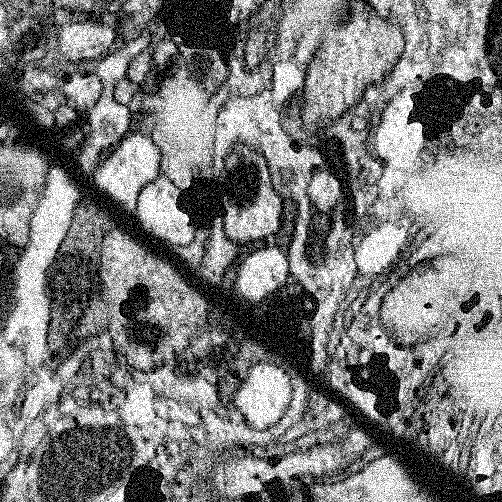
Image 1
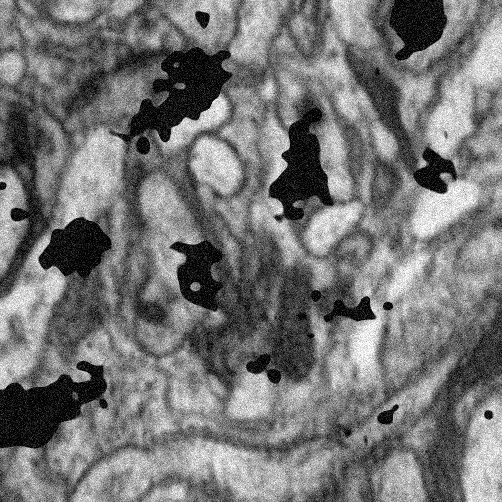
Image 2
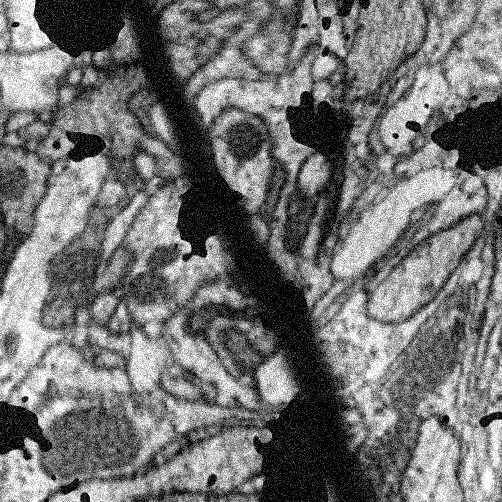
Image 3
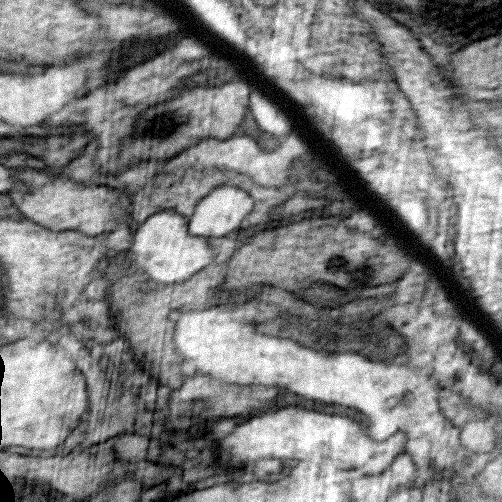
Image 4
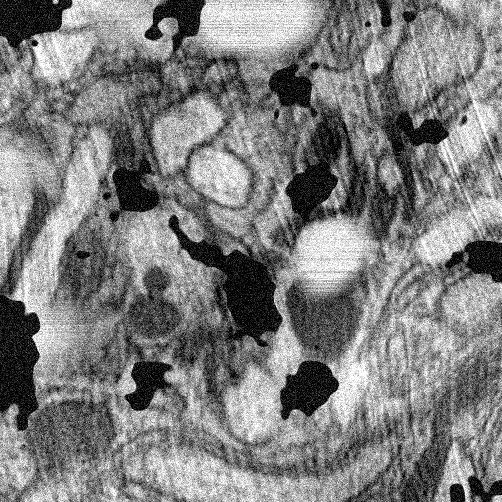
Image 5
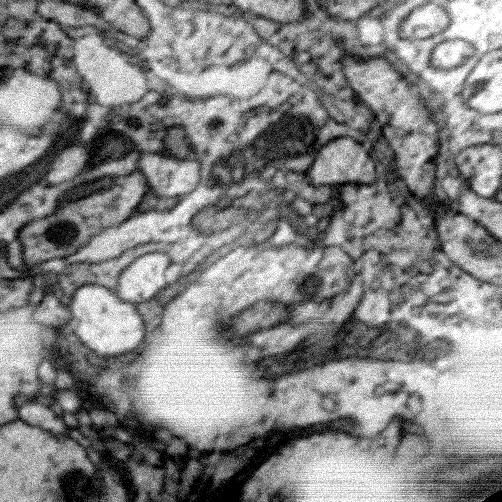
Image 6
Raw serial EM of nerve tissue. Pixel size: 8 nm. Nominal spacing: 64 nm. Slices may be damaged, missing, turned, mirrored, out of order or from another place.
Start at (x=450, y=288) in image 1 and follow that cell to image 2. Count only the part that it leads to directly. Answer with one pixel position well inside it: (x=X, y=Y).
(x=490, y=247)

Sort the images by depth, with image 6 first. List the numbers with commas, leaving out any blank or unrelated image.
6, 2, 4, 3, 5, 1

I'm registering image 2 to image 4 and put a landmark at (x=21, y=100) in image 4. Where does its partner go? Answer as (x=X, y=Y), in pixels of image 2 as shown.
(x=352, y=3)

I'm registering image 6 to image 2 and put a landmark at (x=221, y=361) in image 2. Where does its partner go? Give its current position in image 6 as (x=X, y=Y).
(x=329, y=201)

